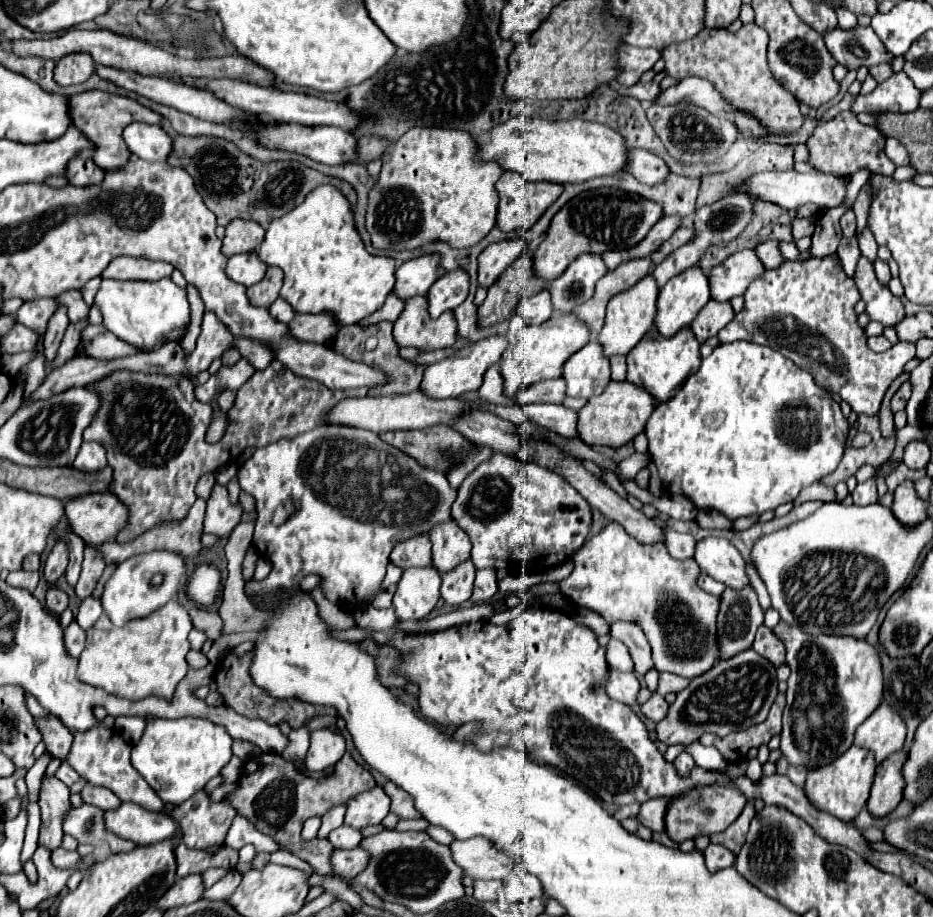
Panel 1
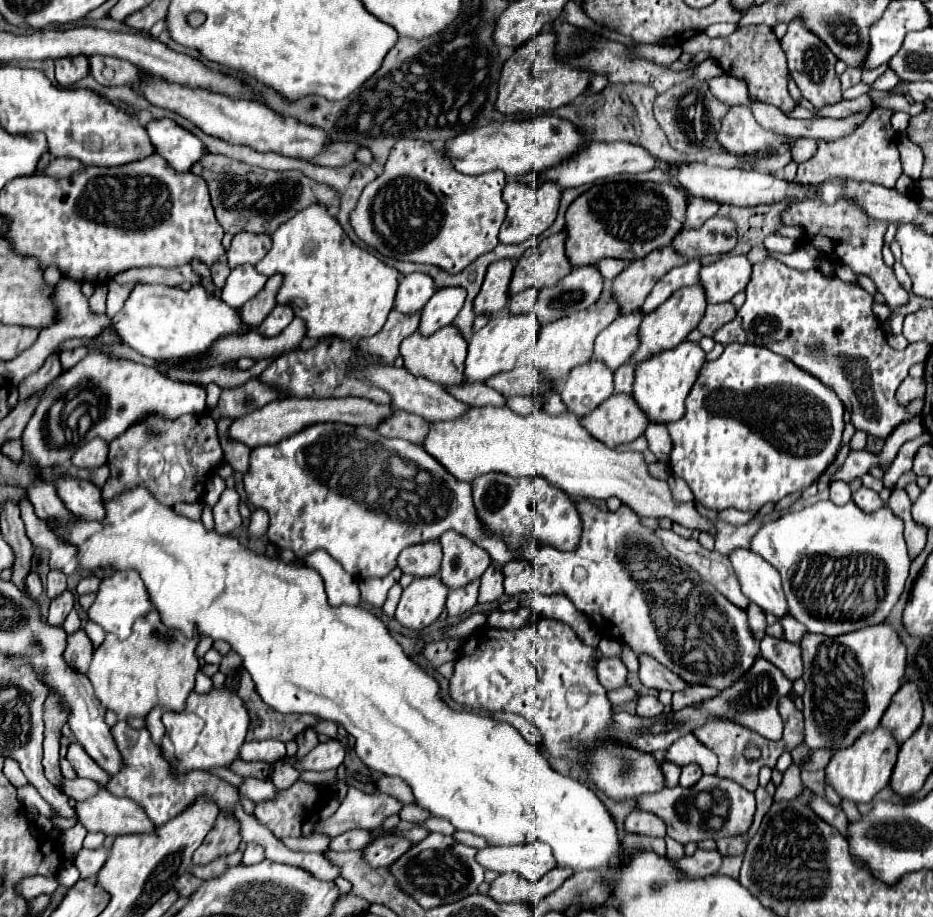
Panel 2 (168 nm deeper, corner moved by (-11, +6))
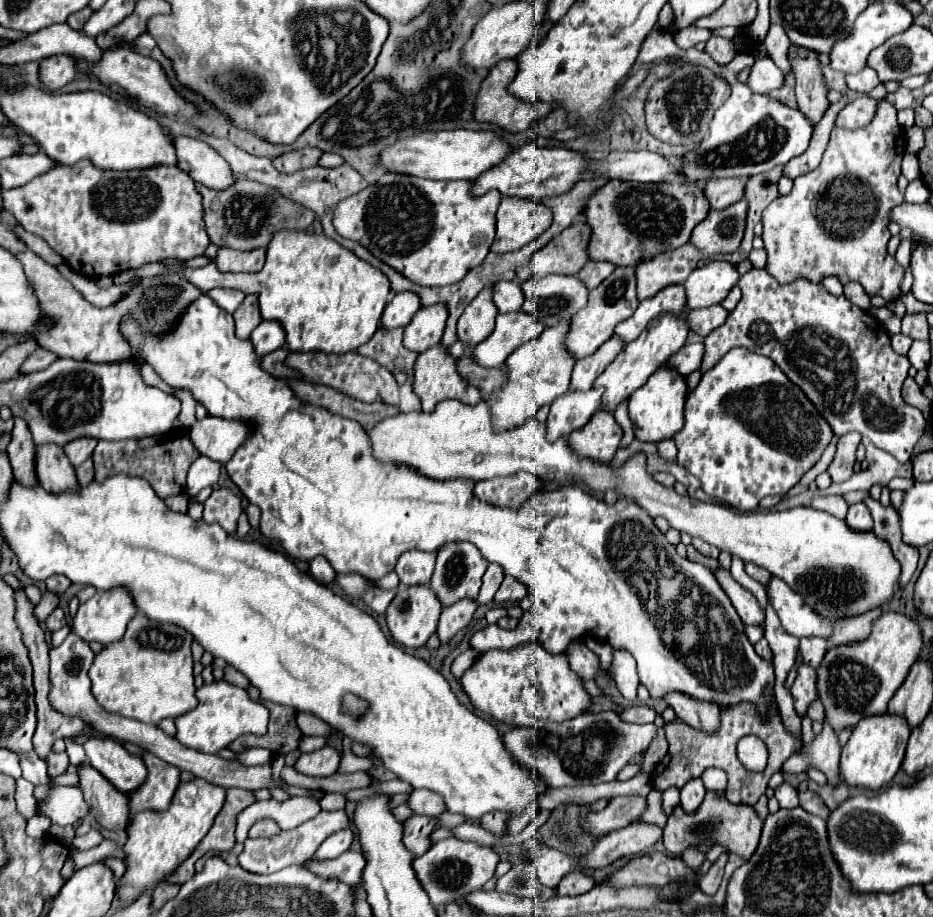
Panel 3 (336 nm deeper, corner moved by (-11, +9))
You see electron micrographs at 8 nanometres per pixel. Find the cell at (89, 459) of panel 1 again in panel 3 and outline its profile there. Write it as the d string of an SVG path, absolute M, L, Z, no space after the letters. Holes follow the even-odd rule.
M81 437L81 439L71 441L69 445L65 445L65 455L69 457L69 461L71 461L73 467L79 467L83 461L87 461L93 455L95 447L97 447L95 439Z

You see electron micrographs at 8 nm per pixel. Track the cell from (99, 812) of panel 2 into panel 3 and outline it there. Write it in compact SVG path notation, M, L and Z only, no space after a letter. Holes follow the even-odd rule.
M55 787L45 801L39 801L39 815L51 819L57 825L73 825L89 815L89 807L79 787Z

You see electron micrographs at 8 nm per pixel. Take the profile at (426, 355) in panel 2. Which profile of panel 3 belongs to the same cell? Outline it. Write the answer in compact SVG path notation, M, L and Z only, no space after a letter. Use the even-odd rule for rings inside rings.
M443 343L433 345L427 351L419 353L415 367L413 367L413 375L415 375L413 389L421 397L425 411L433 411L433 405L437 405L437 401L443 401L443 399L459 399L459 401L465 401L469 405L477 405L481 401L479 389L473 389L473 385L469 385L461 377L459 369L457 369L457 357L453 357Z

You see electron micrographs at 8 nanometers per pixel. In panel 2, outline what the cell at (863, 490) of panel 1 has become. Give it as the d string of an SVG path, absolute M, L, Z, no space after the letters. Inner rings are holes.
M859 488L859 490L853 494L853 502L855 502L863 512L875 512L877 508L883 506L879 494L873 492L873 490L869 490L869 488Z

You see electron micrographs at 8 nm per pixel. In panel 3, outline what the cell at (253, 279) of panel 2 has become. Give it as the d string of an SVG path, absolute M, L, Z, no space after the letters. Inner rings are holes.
M211 289L207 291L207 295L213 297L213 301L217 301L217 305L229 313L233 313L245 299L245 293L237 289Z

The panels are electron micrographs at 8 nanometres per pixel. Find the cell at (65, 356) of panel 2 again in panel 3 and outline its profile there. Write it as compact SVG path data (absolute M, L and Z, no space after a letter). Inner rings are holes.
M37 349L33 355L29 355L29 359L23 363L21 373L33 373L33 371L41 371L47 369L47 365L55 363L59 357L55 353L49 353L47 349Z

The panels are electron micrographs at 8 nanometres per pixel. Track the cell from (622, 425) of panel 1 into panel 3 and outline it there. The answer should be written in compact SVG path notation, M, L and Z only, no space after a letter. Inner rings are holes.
M599 409L583 429L575 429L569 437L577 453L587 453L599 461L611 461L619 443L623 439L623 429L615 421L613 413Z

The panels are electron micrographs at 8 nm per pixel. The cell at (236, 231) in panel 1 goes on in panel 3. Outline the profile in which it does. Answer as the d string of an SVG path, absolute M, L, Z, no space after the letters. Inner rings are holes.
M221 247L215 265L221 271L259 271L265 265L265 251L267 249L251 249L251 251L239 251L231 247Z

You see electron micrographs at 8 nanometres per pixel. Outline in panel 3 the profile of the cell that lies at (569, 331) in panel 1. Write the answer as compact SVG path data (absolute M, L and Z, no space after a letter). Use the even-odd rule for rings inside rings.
M617 267L597 289L589 293L589 303L585 309L581 309L569 325L569 331L565 335L565 347L567 351L581 359L585 355L591 355L597 347L603 345L613 335L613 329L617 323L625 321L633 315L633 309L637 309L637 295L635 295L635 279L633 279L633 267Z

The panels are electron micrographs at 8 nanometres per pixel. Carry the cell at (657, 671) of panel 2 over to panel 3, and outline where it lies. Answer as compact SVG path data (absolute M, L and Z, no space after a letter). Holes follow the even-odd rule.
M671 691L663 697L685 723L703 731L715 731L719 725L719 707L709 701L697 701L695 697L679 691Z

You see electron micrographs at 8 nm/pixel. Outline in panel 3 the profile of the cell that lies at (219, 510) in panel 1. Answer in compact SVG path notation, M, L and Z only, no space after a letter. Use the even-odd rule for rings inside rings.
M219 487L205 501L203 519L205 523L219 523L227 533L235 533L237 519L243 513L241 499L227 487Z

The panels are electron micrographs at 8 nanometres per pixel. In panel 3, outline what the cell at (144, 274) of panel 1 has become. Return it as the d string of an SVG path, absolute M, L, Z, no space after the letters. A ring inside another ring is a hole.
M277 231L267 247L267 263L257 273L223 273L215 263L199 269L183 269L183 277L203 293L213 287L259 293L263 319L275 319L287 333L291 351L347 353L367 343L379 329L391 283L383 271L359 259L337 241L297 231Z

